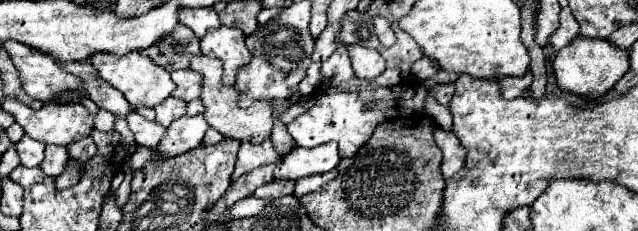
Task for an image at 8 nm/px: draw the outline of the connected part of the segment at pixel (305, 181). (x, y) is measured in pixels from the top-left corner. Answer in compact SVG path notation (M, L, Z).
M332 169L325 174L311 175L296 181L293 196L300 199L303 195L321 189L323 185L337 176L337 169Z

